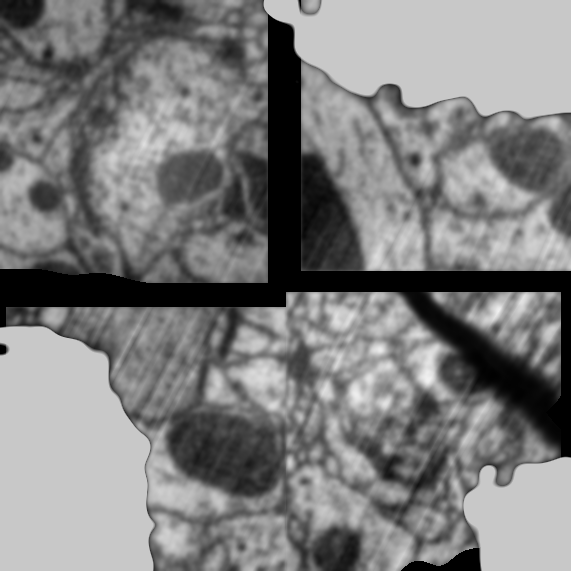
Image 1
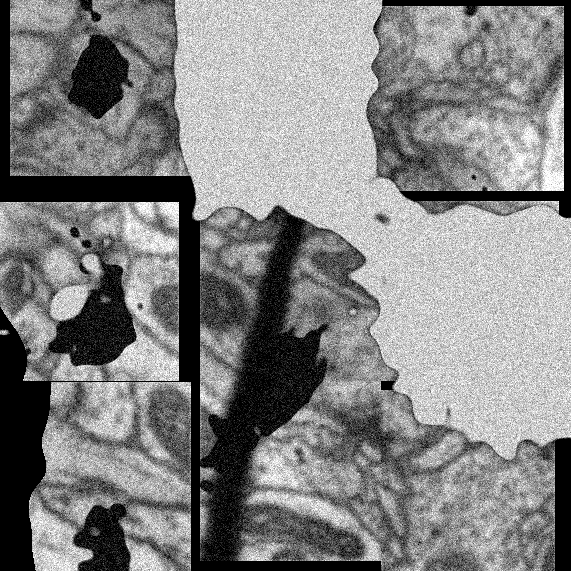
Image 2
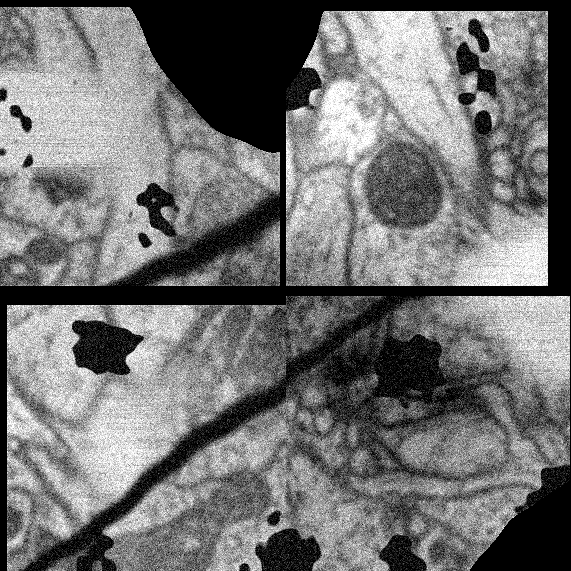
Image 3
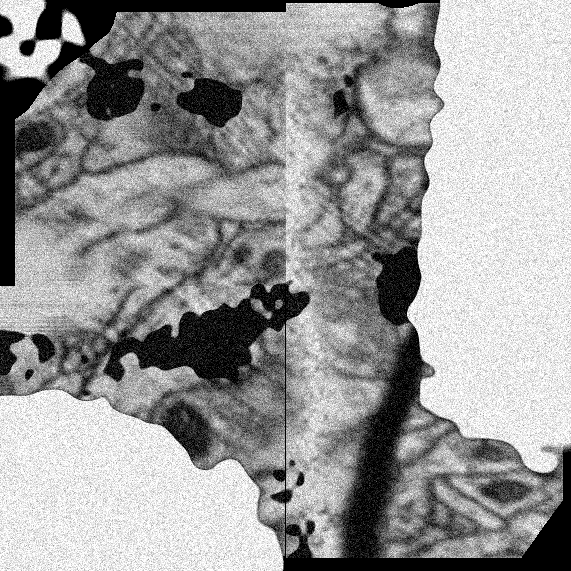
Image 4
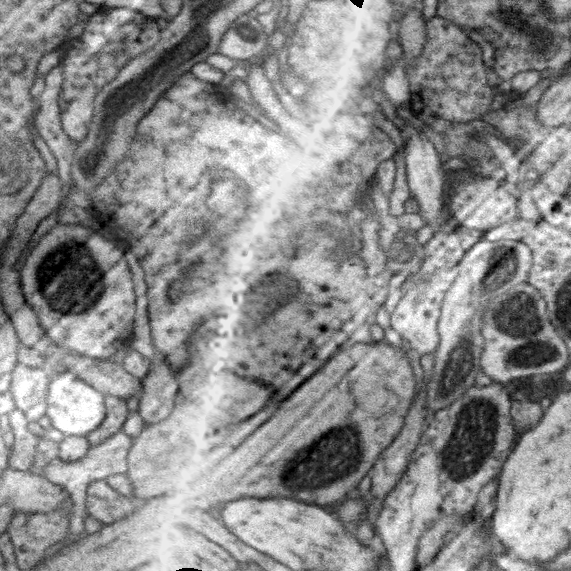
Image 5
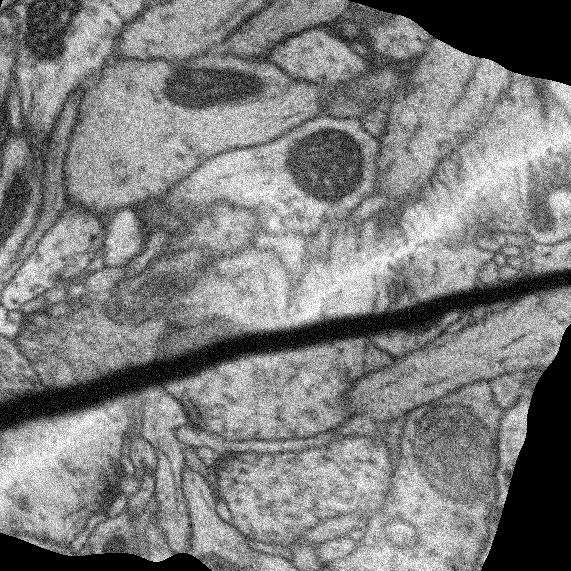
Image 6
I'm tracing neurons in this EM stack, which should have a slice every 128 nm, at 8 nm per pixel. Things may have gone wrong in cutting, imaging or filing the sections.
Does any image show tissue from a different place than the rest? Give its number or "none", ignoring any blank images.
1

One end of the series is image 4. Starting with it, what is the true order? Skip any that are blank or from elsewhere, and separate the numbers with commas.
4, 3, 6, 2, 5

